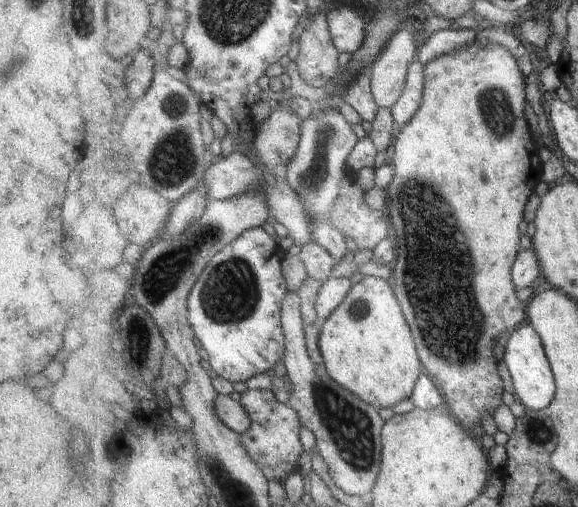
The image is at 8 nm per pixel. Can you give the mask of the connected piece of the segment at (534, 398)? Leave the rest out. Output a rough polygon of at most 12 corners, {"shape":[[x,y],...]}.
{"shape":[[532,323],[519,327],[504,361],[515,396],[547,410],[558,382]]}

